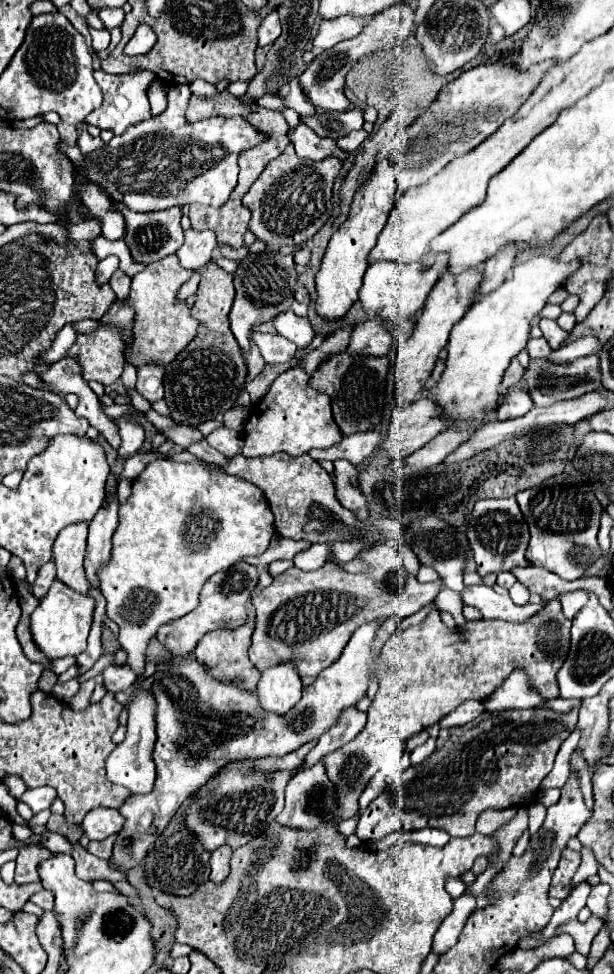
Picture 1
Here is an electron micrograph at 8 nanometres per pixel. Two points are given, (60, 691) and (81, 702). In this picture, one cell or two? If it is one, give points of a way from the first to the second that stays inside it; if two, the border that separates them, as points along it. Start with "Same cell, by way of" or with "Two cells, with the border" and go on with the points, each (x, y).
Two cells, with the border (69, 703), (69, 701), (80, 692), (81, 688)

